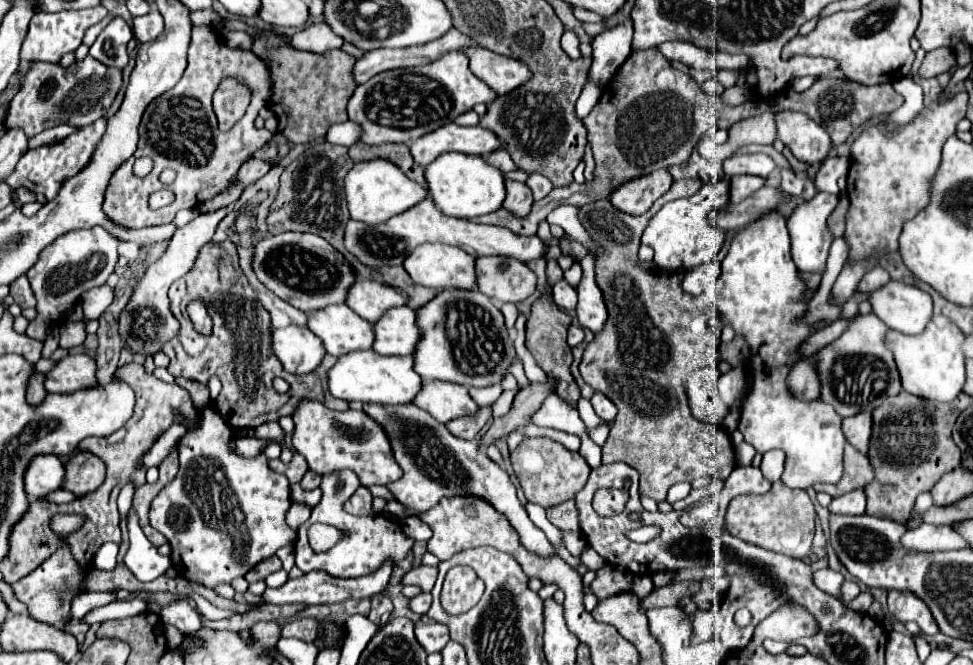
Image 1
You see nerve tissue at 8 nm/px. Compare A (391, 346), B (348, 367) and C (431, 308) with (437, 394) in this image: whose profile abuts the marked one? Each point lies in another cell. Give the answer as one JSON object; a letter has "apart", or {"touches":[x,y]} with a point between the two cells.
{"A":"apart","B":{"touches":[418,392]},"C":{"touches":[448,381]}}

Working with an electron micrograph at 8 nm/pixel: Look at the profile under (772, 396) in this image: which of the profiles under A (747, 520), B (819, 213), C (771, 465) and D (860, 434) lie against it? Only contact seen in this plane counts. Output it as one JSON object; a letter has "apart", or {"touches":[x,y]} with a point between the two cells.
{"A":{"touches":[791,487]},"B":{"touches":[790,247]},"C":{"touches":[784,462]},"D":{"touches":[843,432]}}

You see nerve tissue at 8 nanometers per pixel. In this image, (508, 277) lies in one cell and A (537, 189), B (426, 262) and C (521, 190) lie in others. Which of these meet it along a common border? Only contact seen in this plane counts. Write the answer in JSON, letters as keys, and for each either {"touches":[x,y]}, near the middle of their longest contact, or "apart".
{"A":"apart","B":{"touches":[475,274]},"C":"apart"}

